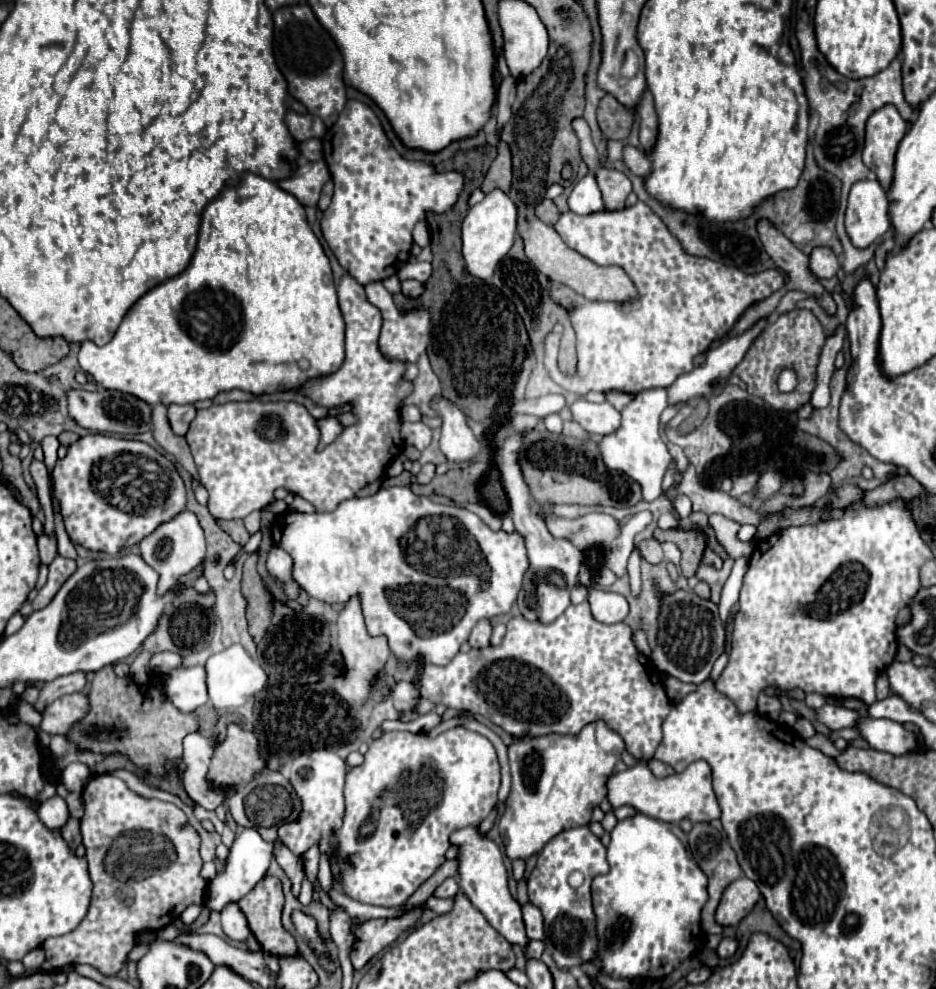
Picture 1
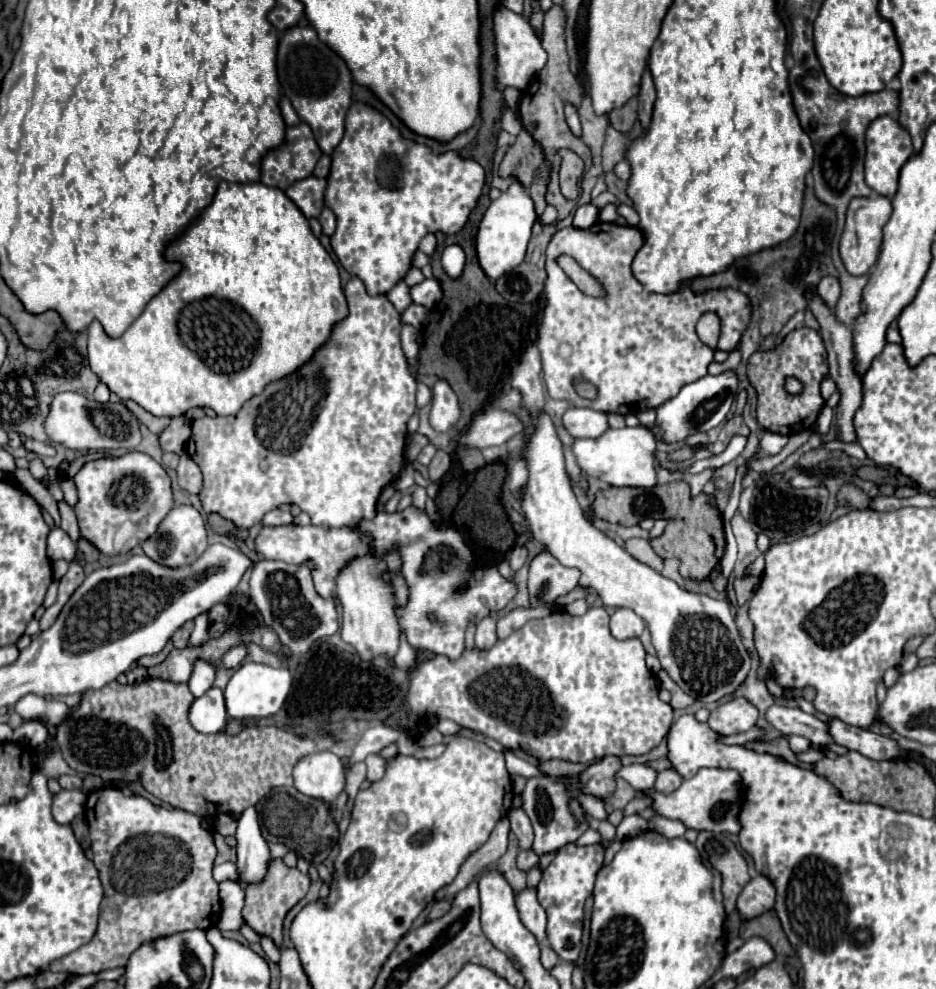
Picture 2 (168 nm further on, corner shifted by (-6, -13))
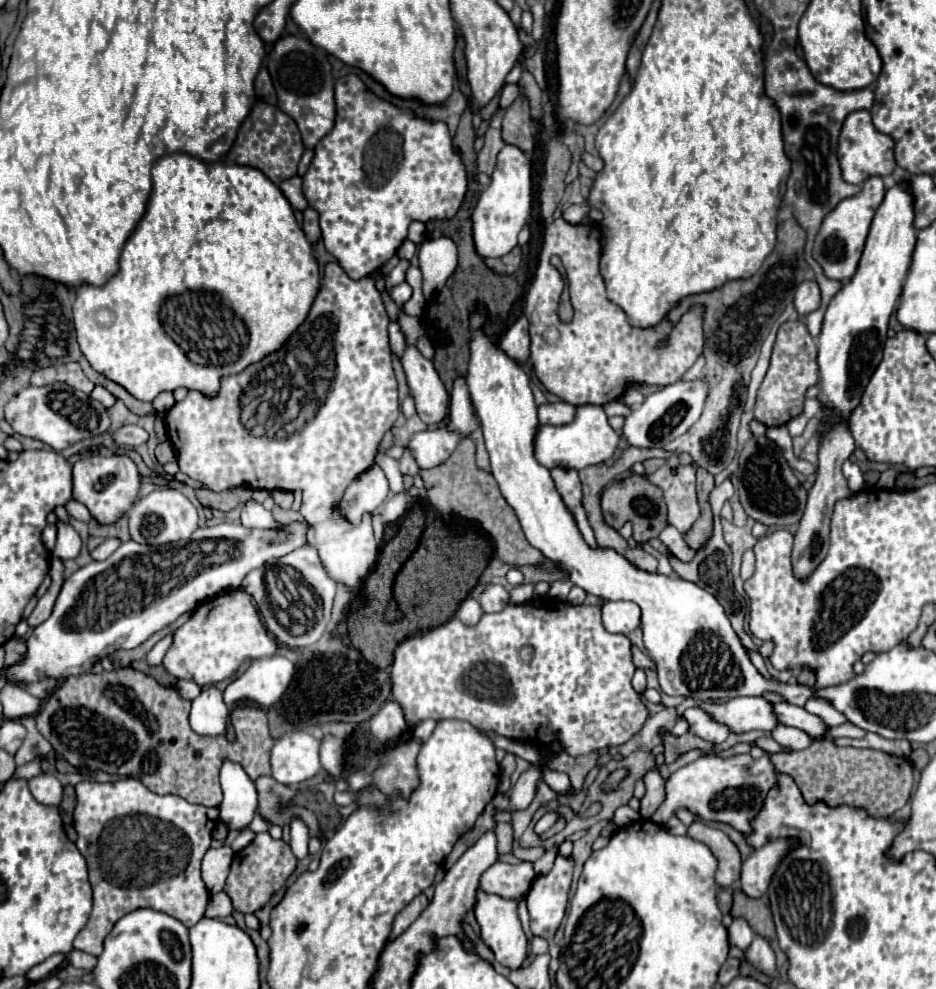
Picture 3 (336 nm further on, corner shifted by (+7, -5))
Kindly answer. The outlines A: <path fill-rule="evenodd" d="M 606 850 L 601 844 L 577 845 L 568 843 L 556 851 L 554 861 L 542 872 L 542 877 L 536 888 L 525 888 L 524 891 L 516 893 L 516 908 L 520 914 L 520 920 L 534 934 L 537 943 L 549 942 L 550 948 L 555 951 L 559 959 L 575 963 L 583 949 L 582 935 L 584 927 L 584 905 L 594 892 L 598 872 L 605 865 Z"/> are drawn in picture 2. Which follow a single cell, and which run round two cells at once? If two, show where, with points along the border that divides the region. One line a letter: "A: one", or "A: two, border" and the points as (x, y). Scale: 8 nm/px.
A: two, border (535, 888), (536, 898), (546, 916), (546, 940)

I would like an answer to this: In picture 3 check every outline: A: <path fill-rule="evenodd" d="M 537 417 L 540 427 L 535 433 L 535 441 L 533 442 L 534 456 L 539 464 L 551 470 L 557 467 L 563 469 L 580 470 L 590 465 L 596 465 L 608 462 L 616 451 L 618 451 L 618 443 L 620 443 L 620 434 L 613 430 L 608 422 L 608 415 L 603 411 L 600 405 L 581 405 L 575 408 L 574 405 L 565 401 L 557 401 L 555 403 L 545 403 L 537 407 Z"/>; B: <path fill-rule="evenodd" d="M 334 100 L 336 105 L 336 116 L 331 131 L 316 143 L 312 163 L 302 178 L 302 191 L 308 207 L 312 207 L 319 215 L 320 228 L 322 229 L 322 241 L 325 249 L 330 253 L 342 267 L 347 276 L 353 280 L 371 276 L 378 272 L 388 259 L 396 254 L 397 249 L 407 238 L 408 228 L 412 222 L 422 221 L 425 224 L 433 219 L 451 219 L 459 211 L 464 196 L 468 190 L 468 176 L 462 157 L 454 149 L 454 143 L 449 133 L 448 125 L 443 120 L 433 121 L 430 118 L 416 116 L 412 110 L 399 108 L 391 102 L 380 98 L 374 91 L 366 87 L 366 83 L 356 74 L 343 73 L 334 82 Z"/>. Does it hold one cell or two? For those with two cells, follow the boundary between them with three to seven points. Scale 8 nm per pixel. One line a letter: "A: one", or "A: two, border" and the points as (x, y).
A: two, border (576, 408), (574, 417), (569, 422), (558, 425), (540, 425)
B: one

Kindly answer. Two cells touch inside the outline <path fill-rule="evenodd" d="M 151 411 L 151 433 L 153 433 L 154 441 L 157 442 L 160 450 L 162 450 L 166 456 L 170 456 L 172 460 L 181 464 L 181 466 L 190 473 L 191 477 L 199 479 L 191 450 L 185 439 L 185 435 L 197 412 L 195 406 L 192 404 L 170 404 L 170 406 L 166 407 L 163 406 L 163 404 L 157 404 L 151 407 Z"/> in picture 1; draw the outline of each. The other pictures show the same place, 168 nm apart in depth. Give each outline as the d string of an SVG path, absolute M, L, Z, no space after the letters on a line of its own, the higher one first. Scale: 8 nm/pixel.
M157 404L151 407L151 411L151 433L153 433L154 441L157 442L160 450L162 450L166 456L170 456L172 460L181 464L181 466L190 473L191 477L199 479L187 440L185 437L178 437L170 428L167 417L168 407L163 406L163 404Z
M170 404L167 417L170 428L178 437L185 437L197 409L192 404Z

